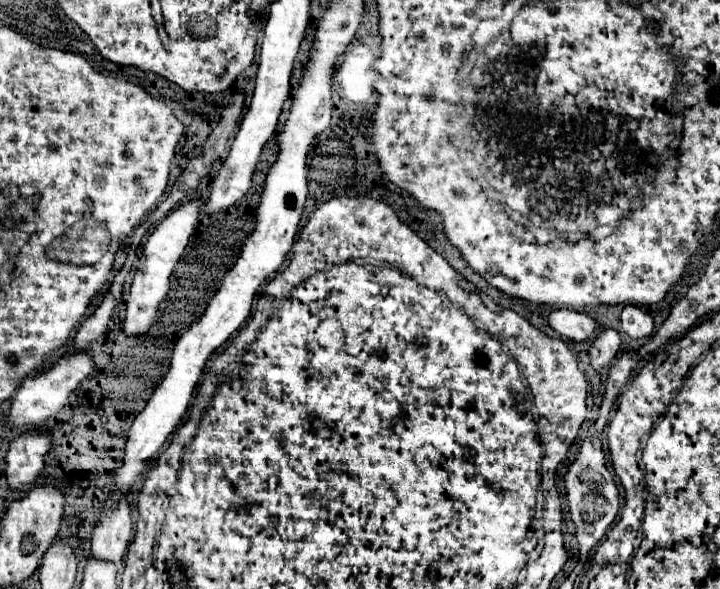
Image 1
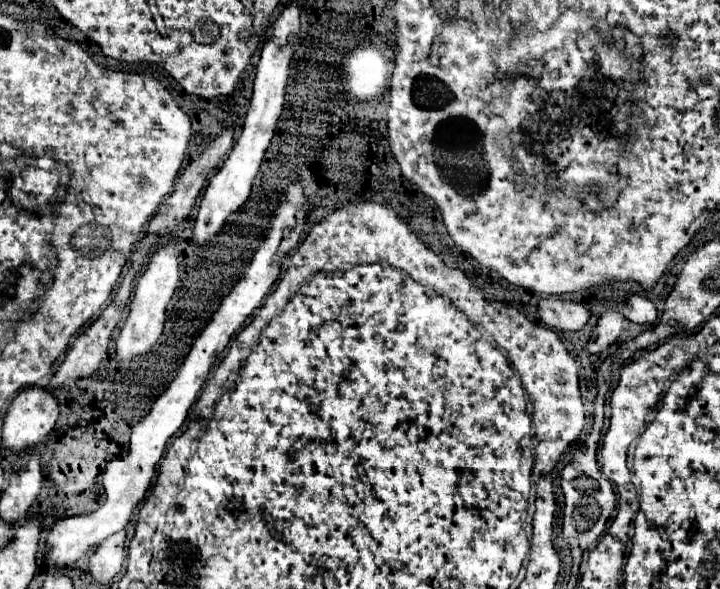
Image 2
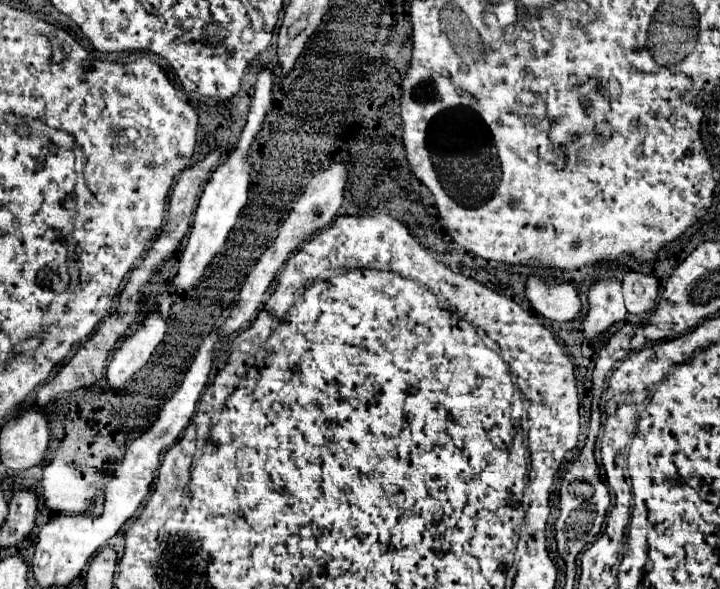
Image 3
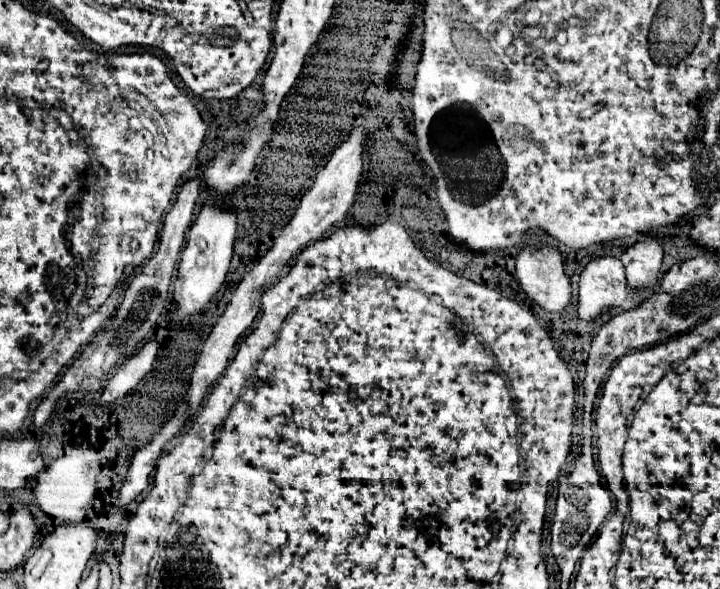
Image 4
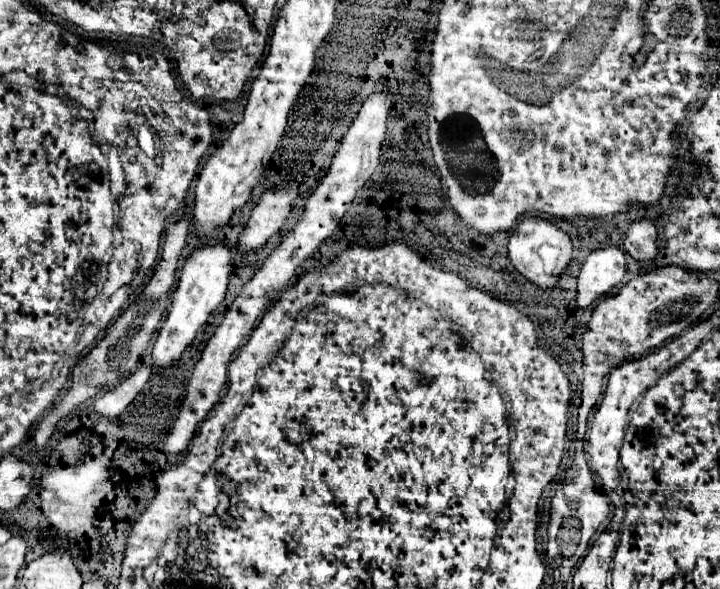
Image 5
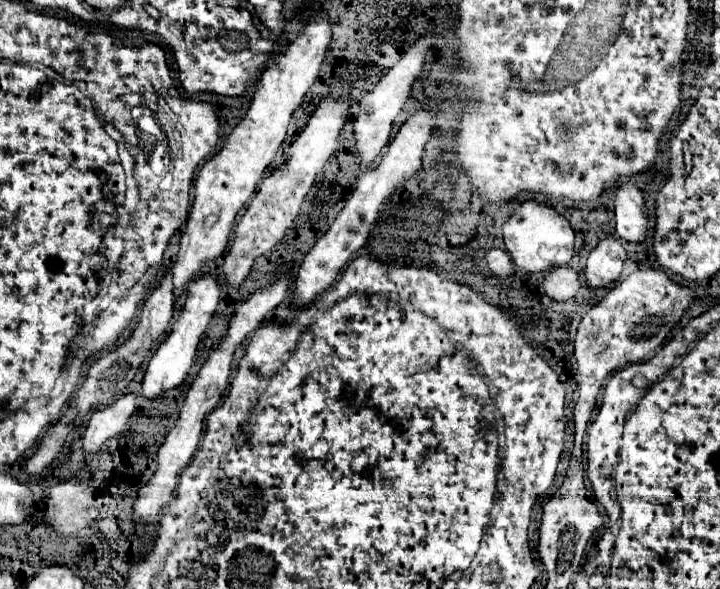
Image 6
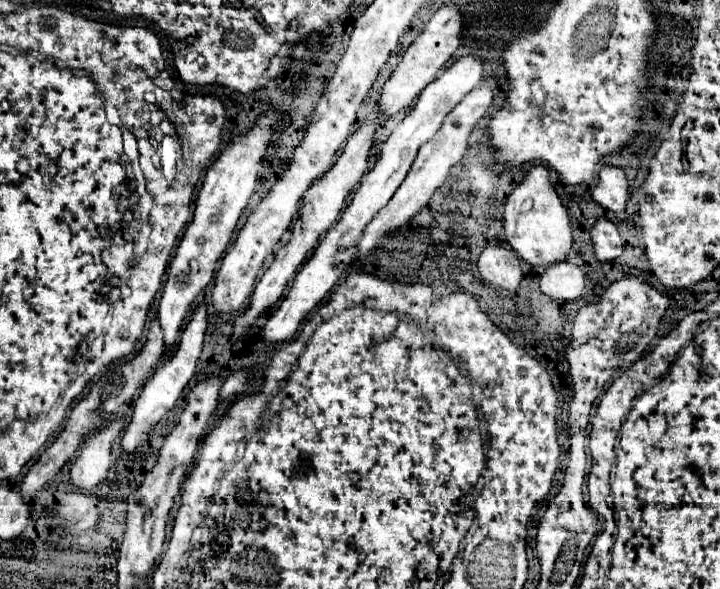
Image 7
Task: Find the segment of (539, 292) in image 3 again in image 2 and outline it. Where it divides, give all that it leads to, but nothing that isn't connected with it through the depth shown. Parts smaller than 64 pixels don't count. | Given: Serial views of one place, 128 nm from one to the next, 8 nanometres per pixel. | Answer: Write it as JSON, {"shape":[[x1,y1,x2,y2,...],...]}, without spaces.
{"shape":[[544,296,538,302,538,314,546,326,564,330,564,332,582,330,590,318,590,312,586,310,584,304,562,300,556,296]]}

